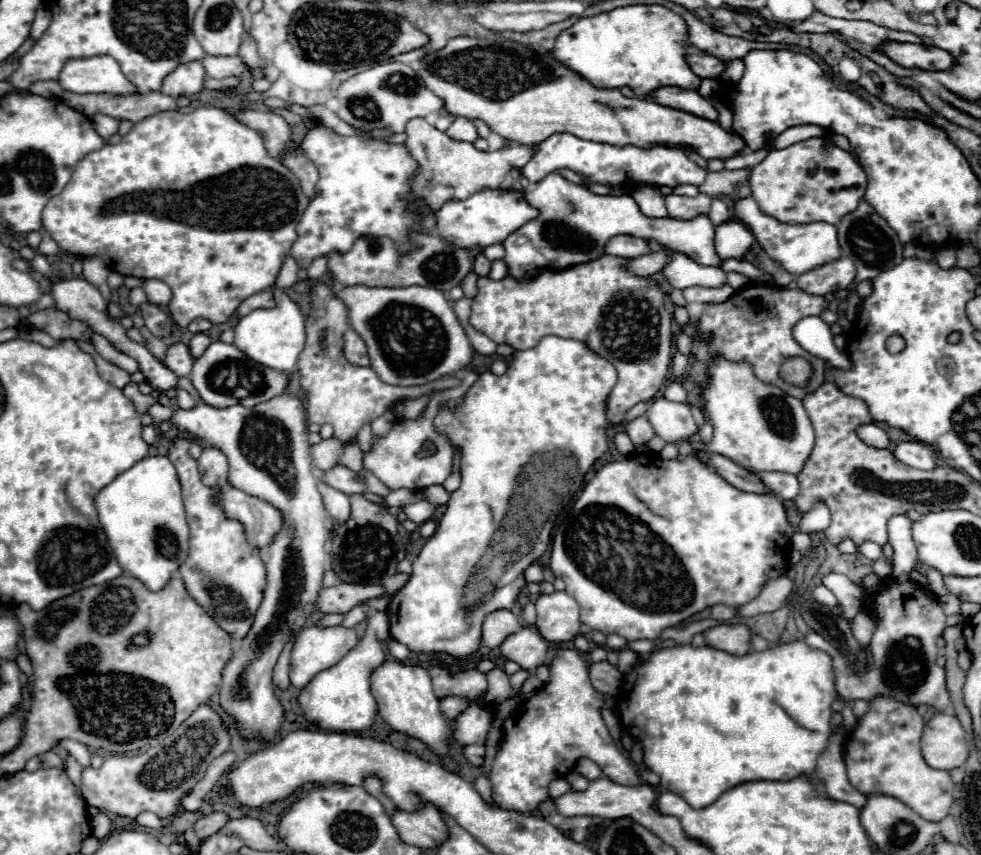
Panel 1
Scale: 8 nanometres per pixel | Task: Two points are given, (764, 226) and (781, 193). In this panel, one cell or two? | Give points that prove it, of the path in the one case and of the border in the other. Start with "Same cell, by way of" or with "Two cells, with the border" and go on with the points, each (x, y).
Two cells, with the border (751, 196), (756, 200), (762, 213), (774, 217), (780, 223), (812, 224), (824, 222), (837, 226)

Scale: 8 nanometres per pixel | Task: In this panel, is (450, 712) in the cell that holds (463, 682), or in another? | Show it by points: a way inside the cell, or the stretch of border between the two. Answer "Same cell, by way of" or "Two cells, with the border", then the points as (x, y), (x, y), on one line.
Two cells, with the border (441, 700), (444, 697), (455, 695), (465, 697), (466, 699), (474, 701)

